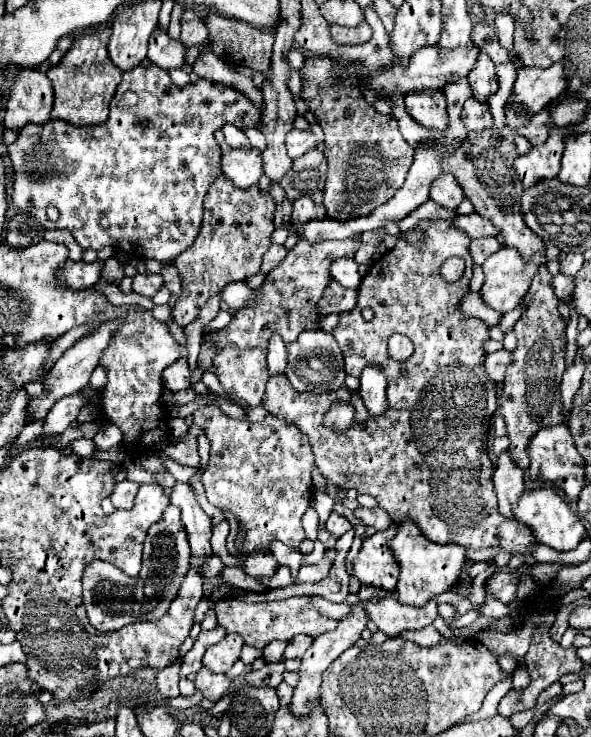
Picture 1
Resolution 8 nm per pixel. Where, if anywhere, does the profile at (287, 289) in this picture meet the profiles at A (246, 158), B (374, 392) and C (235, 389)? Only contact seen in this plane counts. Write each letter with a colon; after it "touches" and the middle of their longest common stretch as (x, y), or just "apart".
A: apart
B: apart
C: touches (237, 347)

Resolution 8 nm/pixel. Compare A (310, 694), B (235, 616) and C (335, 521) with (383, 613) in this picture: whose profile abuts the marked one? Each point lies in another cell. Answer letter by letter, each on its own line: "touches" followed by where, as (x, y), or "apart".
A: touches (367, 610)
B: apart
C: apart

